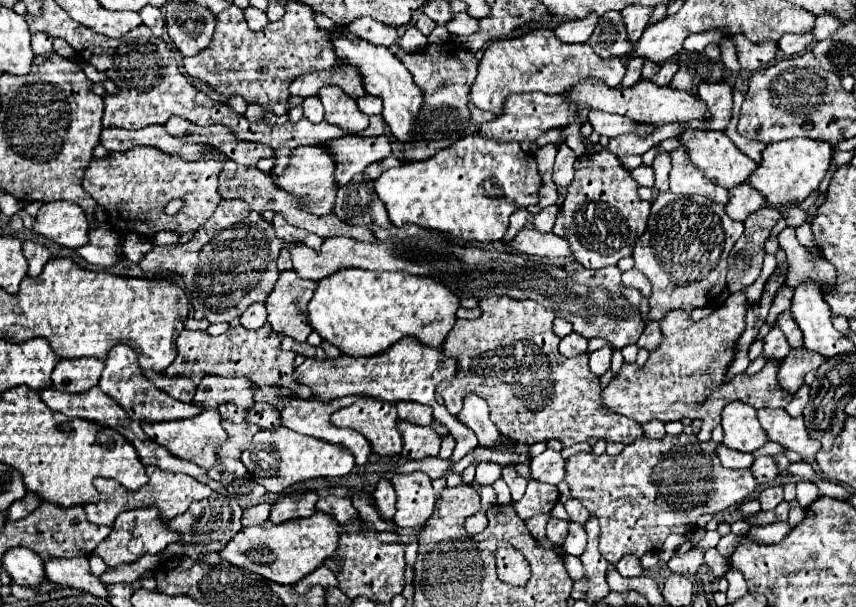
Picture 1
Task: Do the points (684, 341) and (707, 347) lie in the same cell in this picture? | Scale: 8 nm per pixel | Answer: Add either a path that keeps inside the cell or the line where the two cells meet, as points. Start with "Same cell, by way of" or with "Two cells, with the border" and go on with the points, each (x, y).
Same cell, by way of (695, 347)

